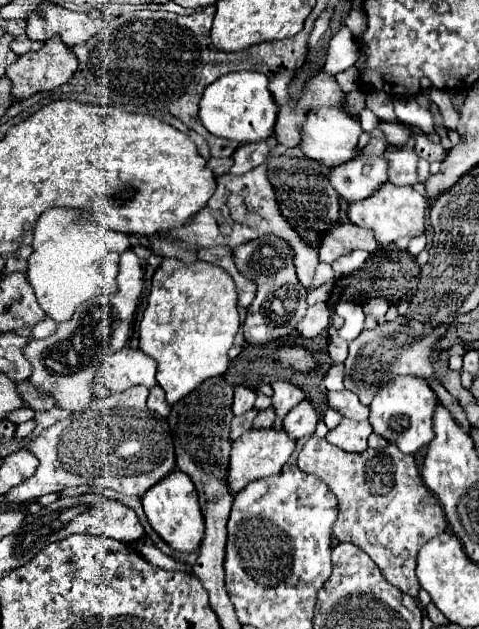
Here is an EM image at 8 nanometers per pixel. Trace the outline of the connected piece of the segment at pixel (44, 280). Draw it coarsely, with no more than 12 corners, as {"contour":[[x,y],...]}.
{"contour":[[46,209],[28,281],[56,323],[118,291],[130,237]]}

